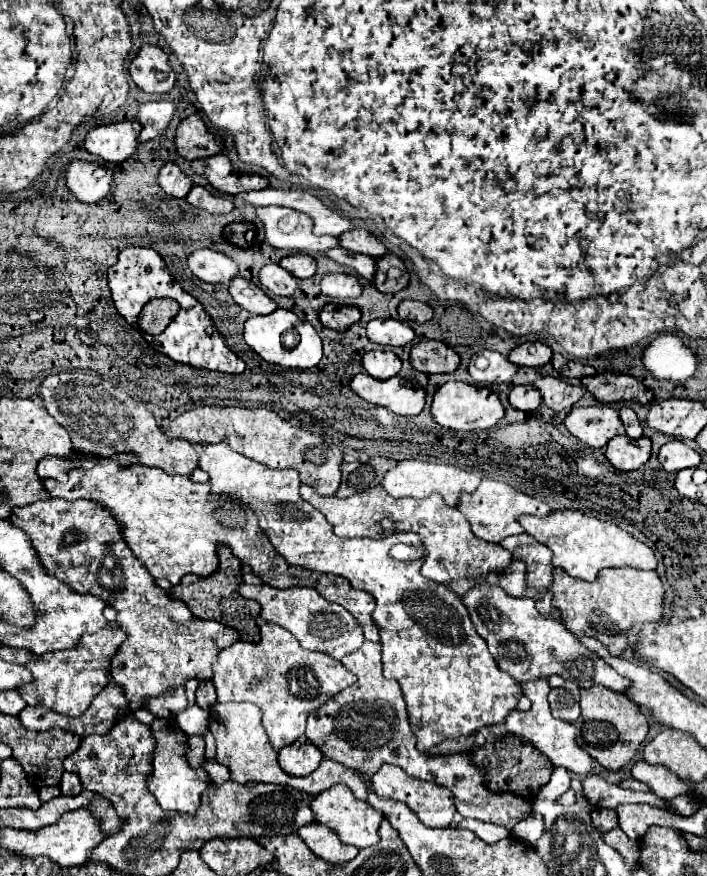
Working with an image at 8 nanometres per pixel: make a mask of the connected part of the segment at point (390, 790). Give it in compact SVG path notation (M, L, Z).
M382 765L374 775L372 775L372 785L374 785L374 791L380 795L380 797L390 797L390 799L396 799L396 801L402 801L406 803L418 817L420 821L426 825L426 827L448 827L452 823L452 817L456 813L456 807L454 807L454 797L452 793L442 787L442 785L436 785L436 783L428 783L428 781L422 781L422 779L414 779L410 775L406 775L400 767L396 765Z

